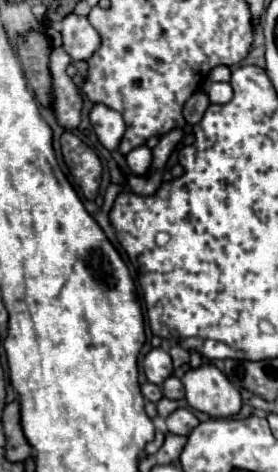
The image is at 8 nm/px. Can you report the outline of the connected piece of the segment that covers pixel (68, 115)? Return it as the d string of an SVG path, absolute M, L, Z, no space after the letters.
M58 47L52 51L50 57L50 73L52 73L52 87L54 87L54 113L58 123L64 129L76 129L80 123L82 111L82 95L74 81L66 75L66 67L70 65L70 55Z

